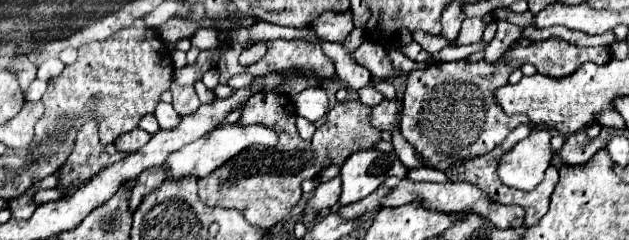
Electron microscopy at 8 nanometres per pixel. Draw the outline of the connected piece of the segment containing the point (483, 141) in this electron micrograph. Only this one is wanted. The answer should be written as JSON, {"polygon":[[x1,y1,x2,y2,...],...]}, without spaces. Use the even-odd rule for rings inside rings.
{"polygon":[[548,38,532,42,528,48,508,50,494,64,490,62,442,62,426,70,414,70,408,74,402,110,402,134,422,156,426,168,446,170,452,164,482,156,494,150,518,124,528,124,526,116,504,116,492,100,492,90,508,84,512,70,530,62,538,73,552,78,562,78,576,72,582,62,606,64,612,58,610,46,580,48,564,42,562,38]]}

